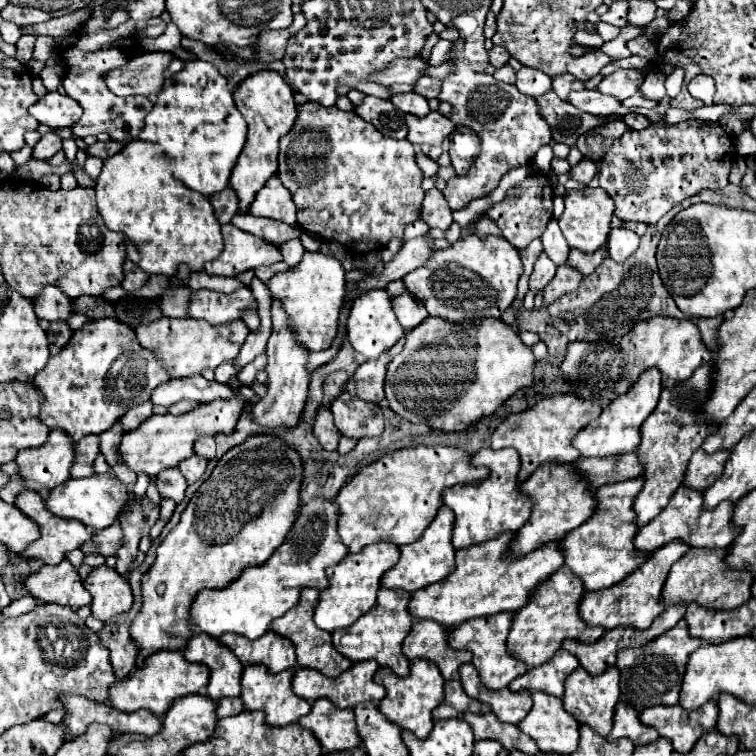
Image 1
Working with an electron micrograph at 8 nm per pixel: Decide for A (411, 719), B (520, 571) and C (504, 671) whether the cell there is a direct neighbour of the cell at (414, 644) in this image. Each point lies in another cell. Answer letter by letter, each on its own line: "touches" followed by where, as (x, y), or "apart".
A: touches (433, 663)
B: touches (433, 621)
C: touches (458, 649)

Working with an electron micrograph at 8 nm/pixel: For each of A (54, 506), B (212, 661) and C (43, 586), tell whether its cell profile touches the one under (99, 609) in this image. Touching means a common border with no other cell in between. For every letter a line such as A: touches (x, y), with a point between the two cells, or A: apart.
A: apart
B: apart
C: touches (87, 591)

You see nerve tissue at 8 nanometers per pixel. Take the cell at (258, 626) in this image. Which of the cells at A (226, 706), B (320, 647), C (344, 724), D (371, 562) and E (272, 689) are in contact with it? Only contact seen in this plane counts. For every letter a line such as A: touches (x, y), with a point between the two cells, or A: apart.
A: apart
B: touches (295, 604)
C: apart
D: touches (326, 573)
E: apart

